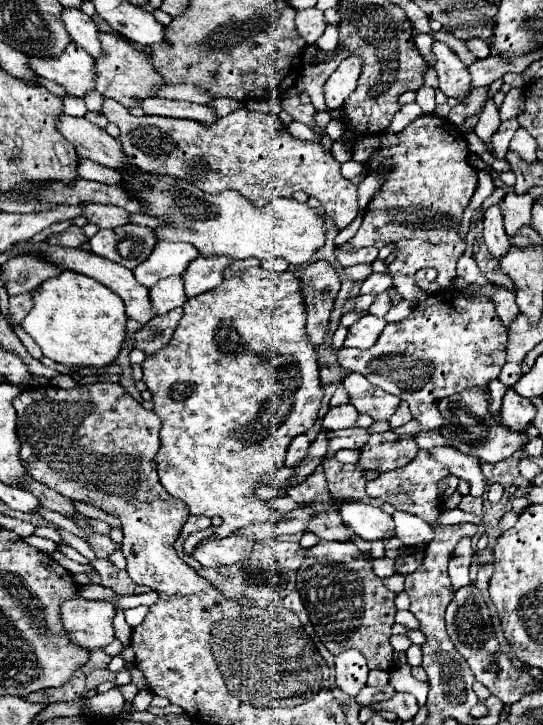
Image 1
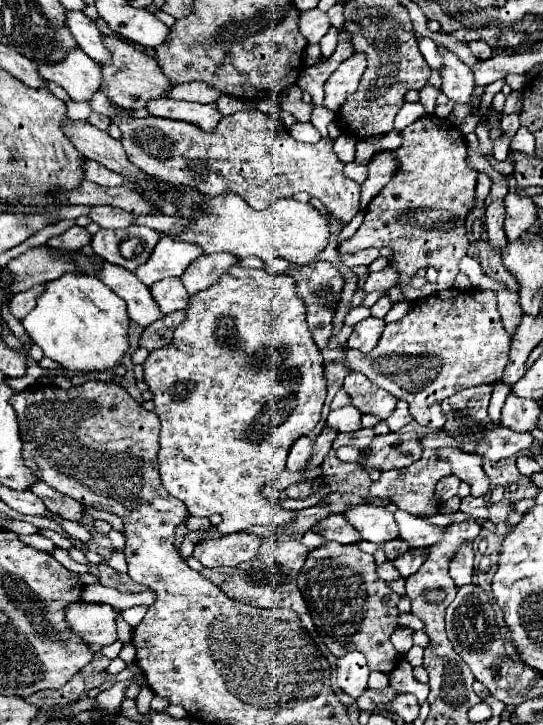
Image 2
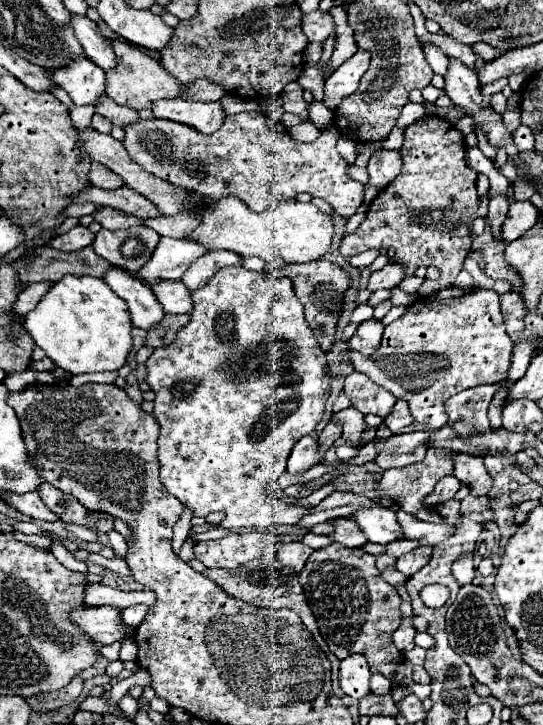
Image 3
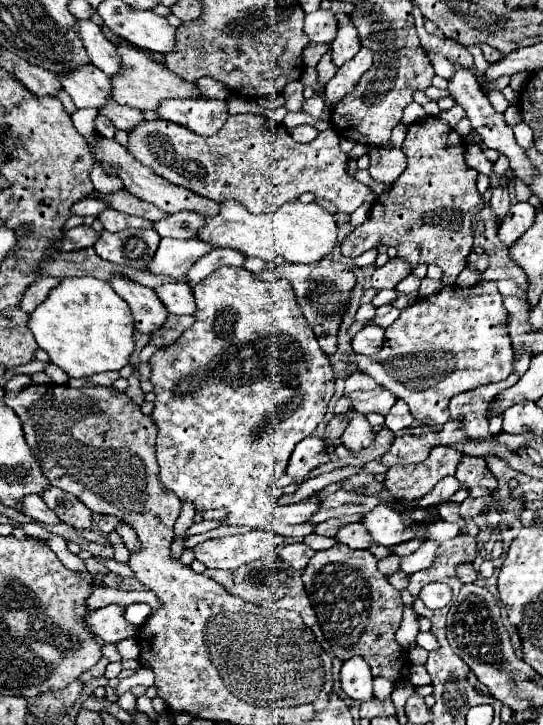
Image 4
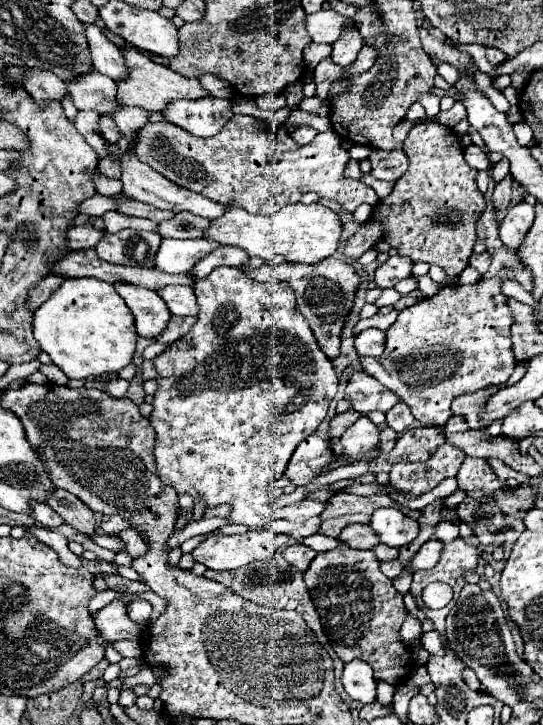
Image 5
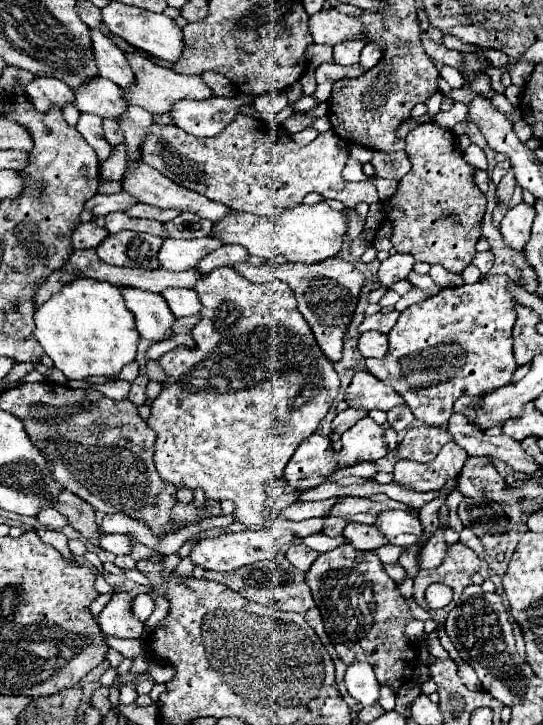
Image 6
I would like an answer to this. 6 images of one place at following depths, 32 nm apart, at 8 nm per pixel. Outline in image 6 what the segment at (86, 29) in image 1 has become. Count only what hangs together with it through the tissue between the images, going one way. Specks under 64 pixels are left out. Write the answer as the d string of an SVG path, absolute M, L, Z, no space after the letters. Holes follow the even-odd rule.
M90 30L96 66L100 68L100 74L120 88L132 88L136 84L136 78L132 74L132 68L126 60L126 54L100 30Z

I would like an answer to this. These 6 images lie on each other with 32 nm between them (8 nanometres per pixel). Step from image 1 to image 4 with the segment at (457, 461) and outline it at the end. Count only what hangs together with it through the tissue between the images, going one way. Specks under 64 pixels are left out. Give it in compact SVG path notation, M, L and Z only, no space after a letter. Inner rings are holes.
M464 456L460 462L460 468L456 470L456 478L462 488L468 490L470 496L478 498L484 494L492 494L498 488L496 478L486 466L484 458L474 458L474 456Z

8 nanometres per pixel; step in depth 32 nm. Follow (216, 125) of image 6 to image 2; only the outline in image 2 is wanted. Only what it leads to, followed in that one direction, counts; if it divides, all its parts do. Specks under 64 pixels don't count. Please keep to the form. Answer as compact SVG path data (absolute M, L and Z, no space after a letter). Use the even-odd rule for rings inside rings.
M160 98L160 100L152 100L152 104L148 104L148 112L152 116L170 118L170 120L184 120L184 122L196 124L204 132L214 132L218 122L222 120L222 114L214 102L212 104L198 104L198 102Z

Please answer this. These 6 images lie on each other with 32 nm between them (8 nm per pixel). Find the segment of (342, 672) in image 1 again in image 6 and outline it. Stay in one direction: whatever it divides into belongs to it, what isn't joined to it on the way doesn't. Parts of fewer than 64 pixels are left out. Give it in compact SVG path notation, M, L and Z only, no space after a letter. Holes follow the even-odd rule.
M350 664L344 680L346 680L346 688L350 696L356 698L362 706L372 706L378 702L380 684L370 664Z

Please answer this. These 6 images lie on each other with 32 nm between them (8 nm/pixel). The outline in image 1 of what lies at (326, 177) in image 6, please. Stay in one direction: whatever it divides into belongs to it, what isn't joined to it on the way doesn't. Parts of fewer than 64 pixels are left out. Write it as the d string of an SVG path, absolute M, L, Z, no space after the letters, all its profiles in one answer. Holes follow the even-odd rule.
M106 98L102 109L106 118L120 128L118 140L124 146L124 154L128 156L128 160L132 160L132 166L144 172L154 172L158 176L174 176L178 180L190 180L194 186L198 186L202 192L208 192L208 194L236 190L244 198L252 200L256 208L262 208L264 204L270 204L272 200L280 196L290 198L294 192L302 190L308 196L314 196L322 202L322 206L326 208L326 214L336 224L340 224L338 226L340 230L346 228L358 214L358 186L340 174L342 164L336 162L332 152L326 150L320 142L302 142L292 138L278 116L240 108L228 114L226 118L220 118L212 128L204 128L202 124L196 124L194 120L172 120L162 116L138 118L138 116L132 116L124 106L116 104L111 98Z

